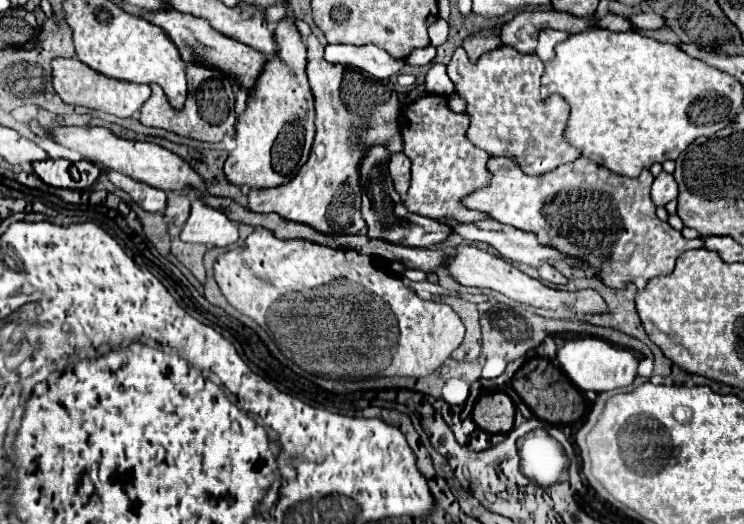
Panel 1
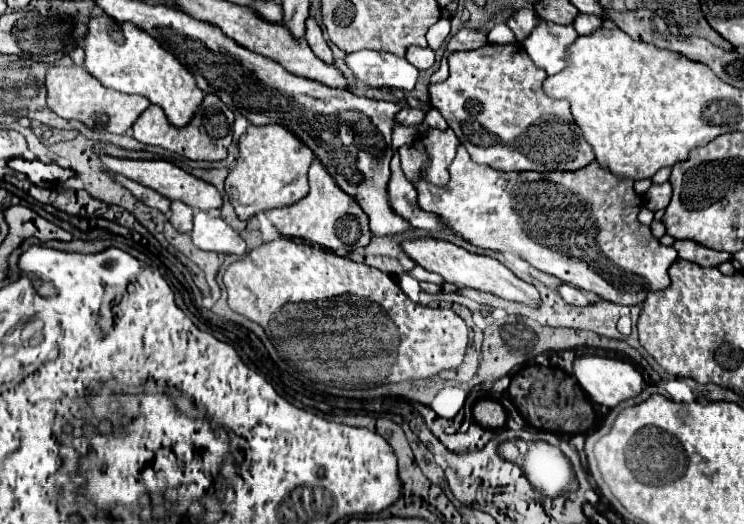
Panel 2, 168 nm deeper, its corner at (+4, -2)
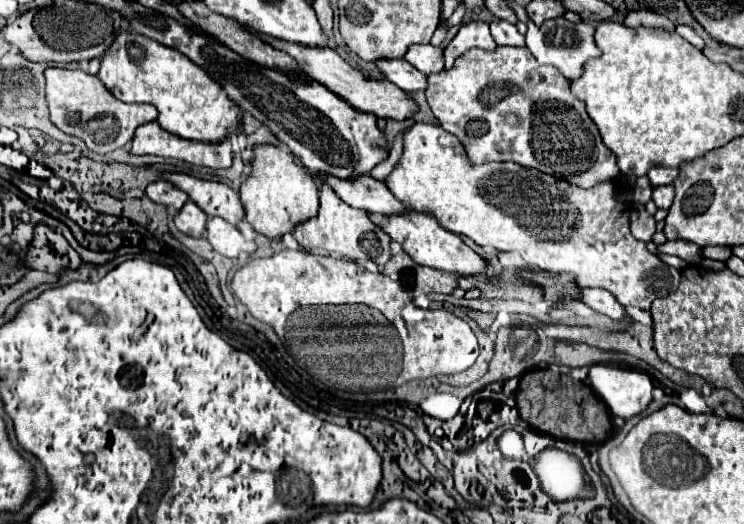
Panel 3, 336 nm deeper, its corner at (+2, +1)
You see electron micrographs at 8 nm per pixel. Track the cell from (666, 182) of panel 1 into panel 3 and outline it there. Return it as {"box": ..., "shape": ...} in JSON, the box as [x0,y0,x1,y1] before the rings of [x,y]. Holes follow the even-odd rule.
{"box":[652,185,674,209],"shape":[[[664,185],[664,187],[654,187],[652,199],[656,203],[658,209],[670,209],[672,199],[674,199],[674,187],[672,185]]]}

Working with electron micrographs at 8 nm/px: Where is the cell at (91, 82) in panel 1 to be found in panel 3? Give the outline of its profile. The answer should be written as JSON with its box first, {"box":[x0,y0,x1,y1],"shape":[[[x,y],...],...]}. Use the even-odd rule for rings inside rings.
{"box":[46,67,158,155],"shape":[[[60,67],[46,69],[46,103],[50,109],[50,121],[60,131],[82,139],[90,151],[100,155],[118,147],[126,147],[140,125],[156,121],[158,117],[158,111],[152,105],[132,105],[118,101],[98,77]]]}

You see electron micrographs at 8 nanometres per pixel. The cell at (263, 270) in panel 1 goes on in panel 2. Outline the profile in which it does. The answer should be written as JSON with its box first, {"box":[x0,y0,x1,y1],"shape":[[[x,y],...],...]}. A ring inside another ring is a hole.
{"box":[224,240,468,388],"shape":[[[272,240],[272,242],[264,242],[262,246],[250,250],[242,260],[236,260],[232,262],[226,272],[224,272],[224,286],[226,286],[226,292],[228,292],[228,306],[246,316],[246,318],[252,318],[252,322],[260,324],[264,328],[264,332],[268,334],[270,342],[274,344],[278,356],[282,360],[288,360],[288,362],[294,362],[294,370],[296,372],[302,372],[304,368],[304,378],[308,380],[314,380],[314,382],[322,382],[322,384],[328,384],[328,386],[336,386],[336,388],[366,388],[366,386],[376,386],[376,384],[390,384],[390,382],[402,382],[402,380],[420,380],[420,378],[430,378],[442,370],[448,370],[448,368],[456,368],[460,362],[462,362],[462,356],[464,356],[464,350],[468,346],[468,328],[464,324],[464,320],[460,316],[456,316],[452,310],[444,310],[444,308],[430,308],[430,306],[422,306],[422,304],[416,304],[412,302],[398,286],[398,282],[372,268],[372,266],[366,266],[362,262],[354,262],[350,258],[344,258],[344,256],[338,256],[334,252],[328,252],[328,250],[322,250],[318,246],[308,246],[308,244],[296,244],[292,240]]]}

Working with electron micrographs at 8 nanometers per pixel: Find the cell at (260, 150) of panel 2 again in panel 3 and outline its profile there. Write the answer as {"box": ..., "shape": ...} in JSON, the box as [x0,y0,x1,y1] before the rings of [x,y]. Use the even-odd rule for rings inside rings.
{"box":[240,145,318,239],"shape":[[[260,145],[254,151],[252,173],[240,187],[240,199],[246,209],[246,221],[254,227],[256,233],[268,239],[282,239],[282,235],[294,231],[294,225],[318,215],[318,185],[302,165],[294,163],[292,153],[284,153],[280,147],[274,147],[274,145]]]}

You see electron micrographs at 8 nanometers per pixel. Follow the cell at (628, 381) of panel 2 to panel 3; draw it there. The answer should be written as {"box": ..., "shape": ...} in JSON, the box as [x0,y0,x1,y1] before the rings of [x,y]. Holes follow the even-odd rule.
{"box":[590,365,652,419],"shape":[[[592,365],[590,381],[608,403],[610,411],[622,419],[646,411],[652,401],[652,381],[642,371],[618,369],[610,365]]]}

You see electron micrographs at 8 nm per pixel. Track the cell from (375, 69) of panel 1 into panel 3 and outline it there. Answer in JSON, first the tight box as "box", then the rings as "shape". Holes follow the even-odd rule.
{"box":[376,59,428,93],"shape":[[[378,59],[376,67],[388,81],[394,81],[394,85],[406,93],[426,91],[428,87],[428,77],[404,59]]]}

